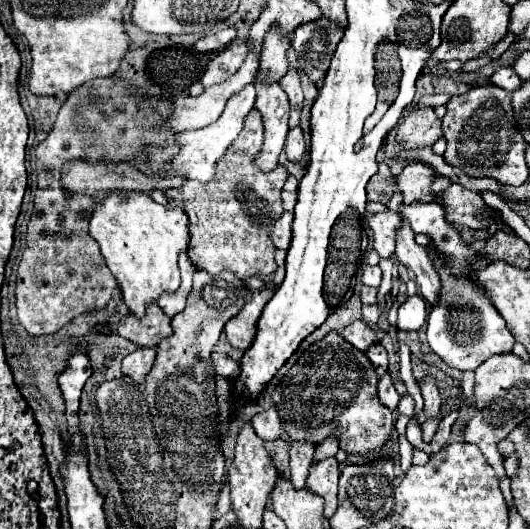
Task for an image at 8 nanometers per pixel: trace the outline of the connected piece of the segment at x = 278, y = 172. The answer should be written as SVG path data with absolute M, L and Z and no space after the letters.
M254 108L244 120L244 130L232 142L232 148L216 164L216 180L212 184L184 182L180 188L166 192L170 198L168 206L182 206L190 218L190 242L188 256L194 266L206 272L230 270L238 278L254 276L262 272L264 276L272 274L276 268L274 262L274 242L270 238L272 224L284 212L282 208L282 186L290 172L284 164L278 164L272 172L262 172L256 164L256 158L264 142L262 116Z

